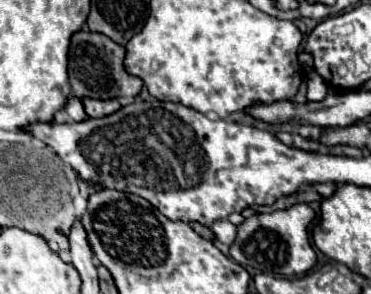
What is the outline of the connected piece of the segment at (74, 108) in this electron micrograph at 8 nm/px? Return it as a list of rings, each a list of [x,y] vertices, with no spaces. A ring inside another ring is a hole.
[[[71,98],[71,100],[67,102],[65,110],[67,110],[67,114],[69,114],[75,122],[83,122],[83,120],[89,118],[89,116],[85,114],[85,110],[83,110],[83,104],[81,104],[77,98]]]

